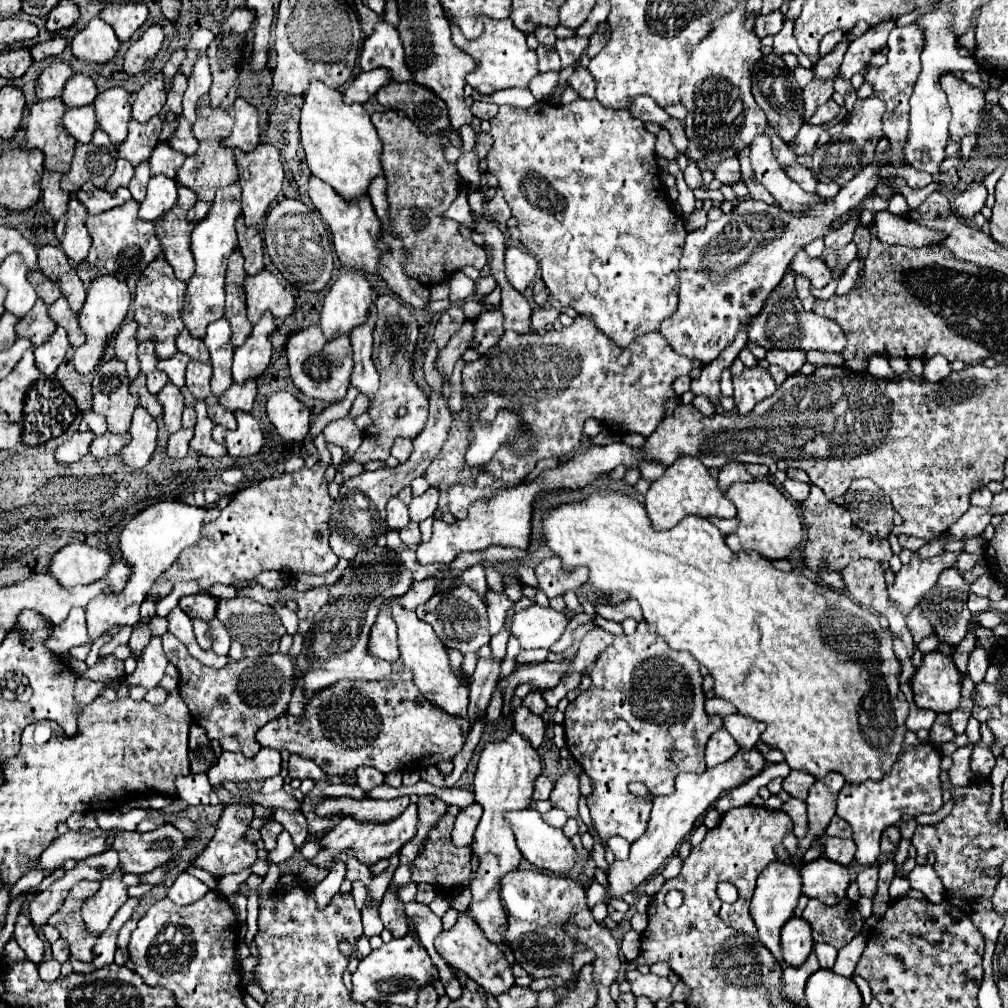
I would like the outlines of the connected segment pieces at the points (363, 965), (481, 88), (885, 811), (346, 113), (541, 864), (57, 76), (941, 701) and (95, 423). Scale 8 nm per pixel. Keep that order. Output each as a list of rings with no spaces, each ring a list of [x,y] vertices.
[[[408,932],[406,938],[392,938],[388,944],[382,944],[378,950],[372,950],[360,960],[356,972],[352,974],[350,996],[352,1000],[358,1000],[358,1004],[374,1000],[380,1004],[392,1002],[402,1006],[414,1006],[420,986],[430,982],[430,976],[438,976],[438,970],[426,950],[420,948],[420,944]]]
[[[484,18],[484,32],[476,40],[468,40],[460,32],[460,28],[456,28],[456,24],[450,24],[450,28],[452,28],[454,44],[478,62],[478,68],[468,74],[468,84],[478,94],[490,96],[490,94],[494,94],[498,90],[506,90],[506,88],[528,88],[528,82],[538,74],[536,52],[532,52],[526,46],[526,34],[520,32],[518,28],[514,28],[510,18],[506,18],[506,20]]]
[[[924,742],[918,748],[908,746],[892,772],[880,782],[866,780],[860,786],[846,784],[838,796],[838,816],[852,826],[852,840],[856,842],[856,862],[862,866],[874,864],[880,856],[880,836],[888,826],[900,822],[902,816],[932,814],[942,808],[942,788],[940,788],[940,754],[938,750]]]
[[[318,80],[310,82],[310,90],[304,96],[300,136],[312,176],[330,184],[344,202],[360,200],[368,194],[370,180],[384,176],[380,164],[382,144],[370,122],[370,114],[360,104],[344,104],[338,90],[328,88]]]
[[[534,808],[520,810],[520,812],[508,812],[506,820],[512,824],[512,830],[516,834],[516,842],[518,842],[522,856],[532,866],[536,866],[540,870],[550,870],[550,872],[556,872],[556,874],[566,874],[566,872],[572,870],[574,860],[576,860],[576,850],[574,850],[572,842],[562,834],[560,828],[548,826],[540,818],[540,812],[536,812]]]
[[[54,62],[50,64],[36,80],[36,98],[38,100],[50,100],[60,98],[64,84],[72,76],[72,68],[66,62]]]
[[[934,650],[924,656],[920,668],[910,680],[914,702],[932,712],[952,712],[960,706],[962,674],[954,660]]]
[[[84,412],[80,430],[92,430],[96,436],[100,436],[100,434],[108,432],[108,426],[106,426],[104,416],[98,416],[98,414],[94,414],[94,412]]]

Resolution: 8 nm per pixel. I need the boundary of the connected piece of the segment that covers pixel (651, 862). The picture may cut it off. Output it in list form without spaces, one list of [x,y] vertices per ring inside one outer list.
[[[756,748],[738,750],[734,758],[718,764],[704,774],[680,774],[676,778],[676,790],[670,796],[658,796],[652,802],[652,814],[646,832],[630,846],[630,856],[626,860],[616,860],[608,866],[608,890],[606,890],[606,906],[608,912],[614,908],[608,904],[610,900],[622,900],[622,896],[634,892],[642,882],[646,882],[664,862],[674,854],[680,840],[692,830],[694,822],[708,810],[708,806],[724,792],[742,786],[750,778],[754,778],[764,768],[764,758]]]

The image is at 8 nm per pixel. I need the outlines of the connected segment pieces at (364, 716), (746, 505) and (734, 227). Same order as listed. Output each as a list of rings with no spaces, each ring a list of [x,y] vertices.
[[[402,660],[392,662],[392,670],[398,676],[388,676],[382,680],[338,680],[336,684],[330,684],[328,688],[322,688],[316,692],[312,700],[308,700],[304,716],[280,716],[260,728],[256,734],[256,740],[264,748],[274,750],[288,750],[290,754],[304,756],[312,762],[316,762],[326,774],[344,776],[348,770],[356,770],[358,766],[372,766],[384,774],[392,770],[404,770],[412,766],[426,766],[426,764],[438,764],[442,760],[452,760],[464,746],[464,736],[456,720],[446,714],[444,710],[438,710],[434,704],[430,704],[416,684],[412,682],[412,674],[402,664]]]
[[[764,480],[736,482],[726,490],[726,498],[738,508],[738,528],[726,536],[726,544],[734,552],[758,552],[768,560],[786,558],[802,540],[802,524],[792,502],[782,492]]]
[[[888,152],[882,156],[882,162],[872,162],[862,168],[838,196],[812,206],[808,216],[792,216],[778,206],[750,198],[736,204],[736,208],[720,220],[690,232],[678,270],[678,310],[660,326],[660,334],[668,344],[690,360],[710,364],[728,344],[732,344],[738,326],[762,310],[770,292],[782,282],[794,254],[812,240],[826,236],[830,222],[856,208],[856,204],[876,188],[880,182],[880,168],[886,166],[886,160]]]

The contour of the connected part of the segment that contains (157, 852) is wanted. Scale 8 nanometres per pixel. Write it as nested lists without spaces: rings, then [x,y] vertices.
[[[170,824],[154,832],[116,832],[112,850],[120,856],[120,868],[128,874],[146,874],[156,866],[166,864],[182,846],[184,834]]]

